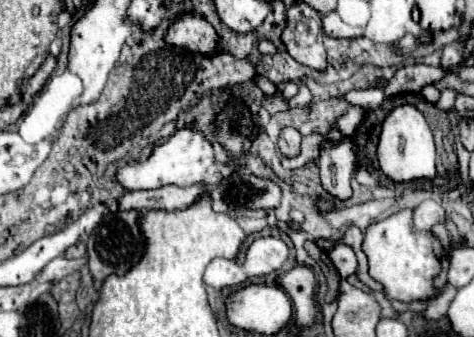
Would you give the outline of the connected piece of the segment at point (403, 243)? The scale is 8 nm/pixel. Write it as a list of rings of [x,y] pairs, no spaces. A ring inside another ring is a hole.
[[[401,210],[381,222],[371,224],[365,232],[363,252],[369,258],[369,274],[385,286],[389,300],[429,300],[447,284],[447,272],[437,256],[437,246],[441,246],[439,240],[431,232],[415,232],[411,226],[411,214],[413,210]]]

